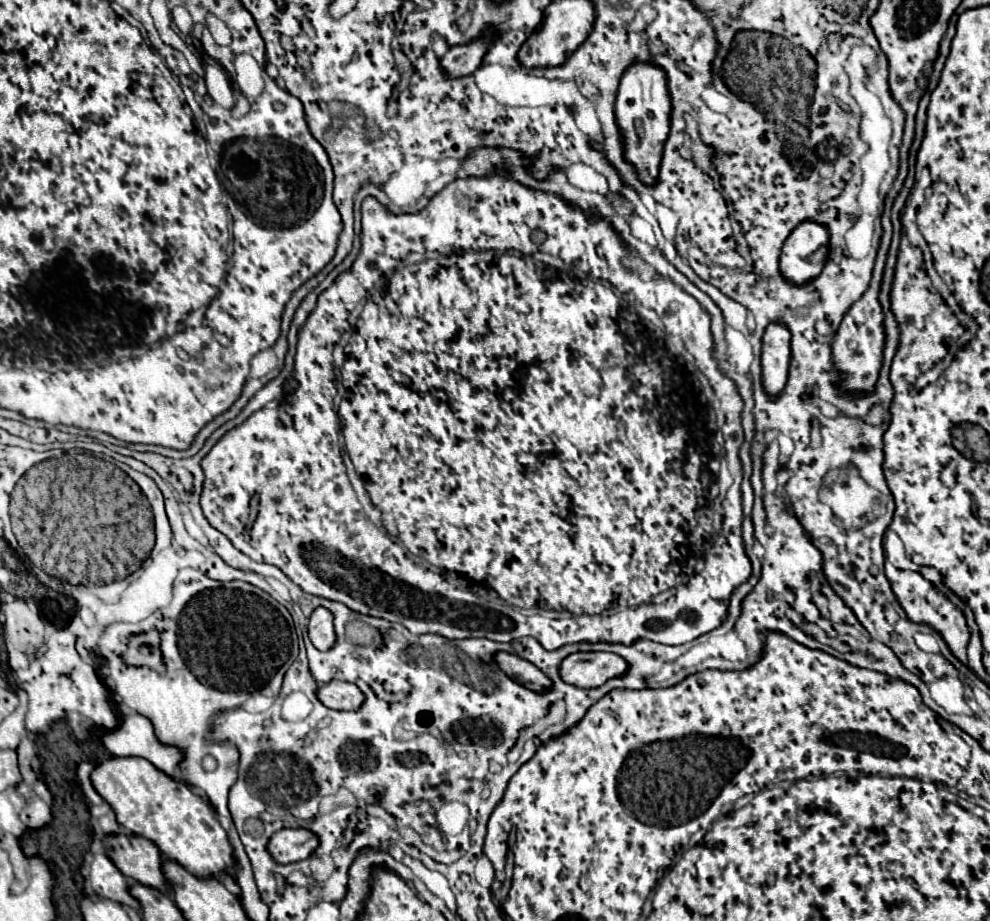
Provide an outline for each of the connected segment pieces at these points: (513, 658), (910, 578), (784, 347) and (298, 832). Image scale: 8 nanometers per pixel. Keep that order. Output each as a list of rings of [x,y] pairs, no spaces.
[[[496,651],[492,657],[494,657],[496,665],[516,683],[522,683],[524,687],[530,687],[532,691],[544,691],[546,687],[550,687],[550,679],[546,679],[546,675],[542,675],[542,671],[538,671],[538,667],[520,659],[518,655],[512,655],[506,651]]]
[[[888,567],[888,581],[892,585],[892,591],[898,599],[898,603],[902,605],[902,609],[906,611],[908,619],[912,623],[924,623],[932,629],[936,629],[948,649],[962,661],[962,663],[967,664],[967,646],[970,641],[970,629],[966,627],[964,623],[964,615],[950,603],[946,596],[939,592],[930,581],[926,581],[924,577],[920,577],[918,573],[912,573],[912,575],[906,575],[906,571],[900,571],[900,569],[892,569]]]
[[[782,323],[766,327],[762,337],[762,385],[770,399],[776,399],[786,385],[790,363],[790,331]]]
[[[282,829],[268,841],[268,851],[276,863],[294,863],[312,855],[318,839],[308,829]]]

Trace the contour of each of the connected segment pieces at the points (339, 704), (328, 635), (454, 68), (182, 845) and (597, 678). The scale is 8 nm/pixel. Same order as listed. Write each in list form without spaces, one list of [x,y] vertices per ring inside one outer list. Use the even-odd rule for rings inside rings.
[[[330,681],[318,687],[316,697],[322,701],[322,705],[336,711],[358,709],[364,699],[362,691],[354,683],[346,683],[346,681]]]
[[[316,607],[310,615],[310,621],[308,621],[308,637],[312,641],[312,645],[320,651],[328,651],[334,641],[336,641],[336,635],[334,635],[334,617],[330,615],[328,609],[324,607]]]
[[[482,37],[468,45],[450,47],[448,53],[440,59],[440,67],[446,73],[446,77],[472,75],[482,65],[482,55],[486,53],[488,43],[490,43],[490,37]]]
[[[108,757],[94,767],[94,771],[90,773],[90,781],[98,795],[114,809],[116,821],[130,833],[150,839],[166,859],[174,859],[194,875],[216,875],[234,865],[226,831],[220,827],[212,807],[202,797],[194,795],[184,781],[174,781],[172,777],[156,769],[150,761],[142,757]]]
[[[578,651],[560,663],[560,677],[564,683],[576,685],[580,689],[600,687],[606,679],[618,677],[626,671],[626,663],[614,653],[602,651]]]

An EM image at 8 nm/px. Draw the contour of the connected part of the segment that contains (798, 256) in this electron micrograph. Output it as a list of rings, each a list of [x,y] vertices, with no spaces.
[[[800,223],[786,239],[780,255],[780,273],[792,285],[808,285],[828,259],[828,231],[818,223]]]

